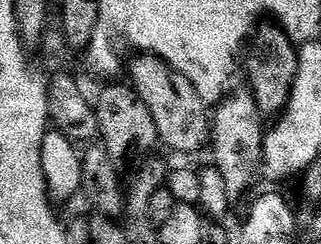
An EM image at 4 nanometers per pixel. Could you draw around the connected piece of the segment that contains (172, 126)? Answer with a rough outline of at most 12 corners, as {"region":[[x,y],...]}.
{"region":[[155,54],[128,66],[157,139],[180,154],[210,142],[194,84]]}

